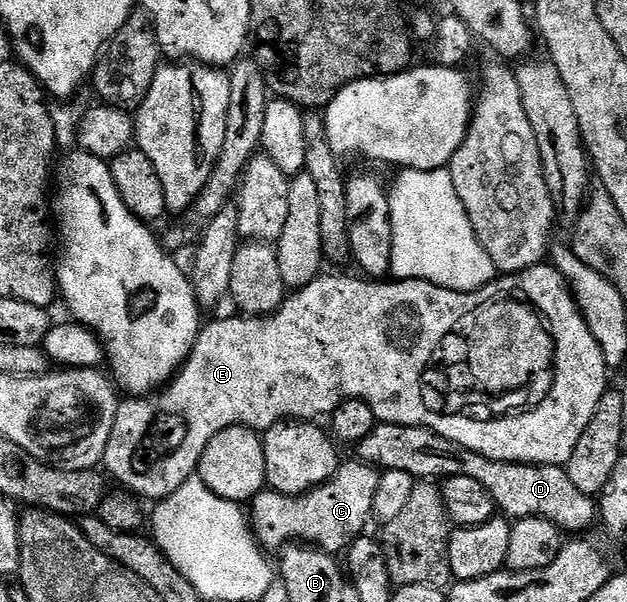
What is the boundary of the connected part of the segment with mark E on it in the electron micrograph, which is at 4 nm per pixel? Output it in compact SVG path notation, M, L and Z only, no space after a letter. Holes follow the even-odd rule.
M543 262L523 272L499 275L492 283L477 288L475 292L448 290L423 280L391 279L383 282L381 279L361 279L323 274L308 282L308 286L291 291L281 306L270 315L235 314L236 316L230 316L227 320L203 323L190 356L175 372L174 379L169 384L149 396L126 398L119 403L116 422L112 426L112 438L108 438L108 446L102 459L105 471L110 476L114 475L122 483L119 485L123 489L139 498L147 496L150 502L157 502L180 490L186 479L197 473L198 463L208 442L212 442L212 438L216 438L220 430L239 426L265 430L291 418L299 422L310 422L318 418L314 416L321 412L332 414L345 400L363 400L374 411L375 421L427 428L493 460L506 460L510 464L559 466L565 466L569 462L572 450L576 450L576 442L580 442L580 434L584 434L588 422L592 422L592 414L596 414L600 398L608 391L608 367L596 338L588 328L588 322L574 300L574 294L552 263ZM512 286L530 288L530 294L538 296L538 302L552 300L550 316L554 326L560 328L562 346L586 344L586 350L590 348L590 358L564 360L564 356L560 356L562 366L558 366L558 372L590 372L584 374L586 390L580 396L570 396L570 390L544 390L544 386L540 386L538 414L534 402L534 416L512 418L512 424L516 424L512 426L512 430L504 430L504 424L468 424L468 420L460 422L458 418L438 418L436 414L430 414L422 404L418 378L432 350L448 332L448 328L442 328L442 314L448 308L454 308L454 304L458 304L460 308L468 308L470 304L470 308L474 308L476 304L490 298L490 294L496 294L498 300L502 294L506 294L506 288Z

